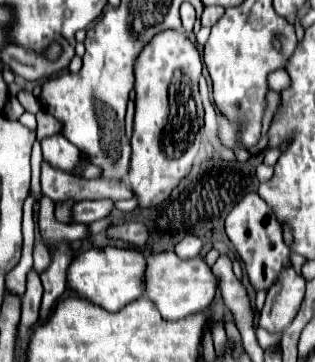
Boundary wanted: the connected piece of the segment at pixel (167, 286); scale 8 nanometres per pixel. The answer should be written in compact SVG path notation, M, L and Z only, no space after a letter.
M159 252L147 256L145 296L153 300L165 320L181 320L189 314L203 312L217 292L217 280L203 258L181 260L175 252Z

